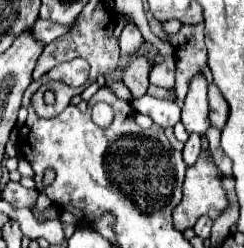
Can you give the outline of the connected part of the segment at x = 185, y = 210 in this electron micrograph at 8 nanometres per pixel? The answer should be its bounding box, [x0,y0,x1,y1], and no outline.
[172,135,228,231]

